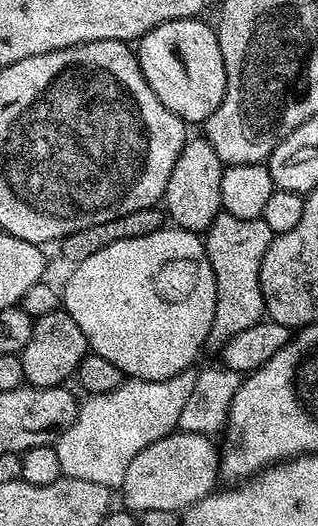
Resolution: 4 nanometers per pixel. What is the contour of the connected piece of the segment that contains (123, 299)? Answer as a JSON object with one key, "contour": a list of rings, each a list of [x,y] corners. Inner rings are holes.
{"contour":[[[165,226],[154,234],[142,238],[126,238],[90,254],[86,262],[71,269],[64,288],[62,284],[63,311],[78,322],[91,351],[114,362],[125,377],[134,380],[169,380],[193,367],[196,355],[209,343],[216,306],[214,270],[208,261],[203,239],[184,228]]]}

